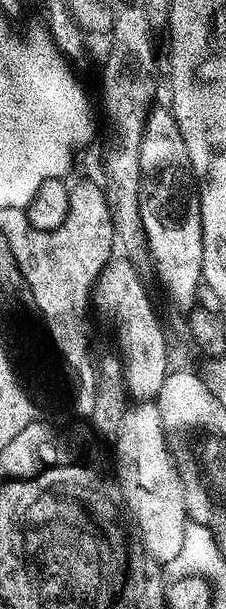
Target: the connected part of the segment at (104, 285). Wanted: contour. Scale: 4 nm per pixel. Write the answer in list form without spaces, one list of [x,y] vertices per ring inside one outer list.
[[[113,257],[100,272],[98,283],[94,286],[93,297],[97,305],[99,302],[102,306],[111,306],[118,313],[118,344],[122,348],[120,357],[126,372],[126,389],[135,399],[154,400],[157,399],[160,387],[164,385],[164,380],[172,369],[170,346],[166,343],[168,330],[163,319],[162,322],[158,319],[158,314],[154,311],[154,302],[150,299],[150,294],[146,291],[146,286],[142,283],[137,268],[128,259],[118,257]]]

